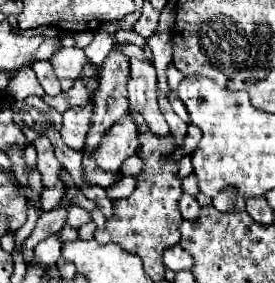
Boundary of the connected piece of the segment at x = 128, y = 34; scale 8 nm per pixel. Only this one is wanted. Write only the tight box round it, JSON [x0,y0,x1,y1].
[115,28,148,48]

